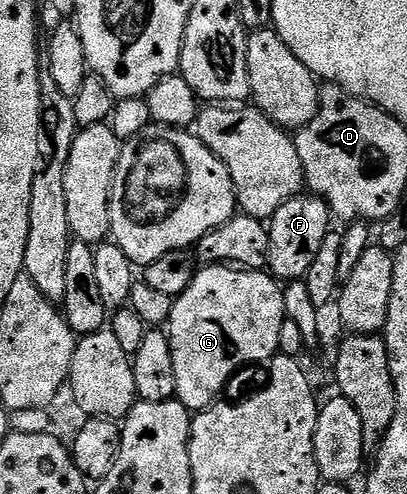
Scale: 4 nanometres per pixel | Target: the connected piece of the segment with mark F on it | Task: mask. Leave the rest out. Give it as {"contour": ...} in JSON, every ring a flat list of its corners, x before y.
{"contour":[[310,193,295,195,269,220,269,257,267,267,279,281,302,280,309,273,309,265,317,258,325,237,332,230,333,216,324,199]]}

